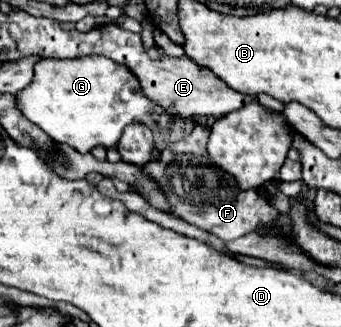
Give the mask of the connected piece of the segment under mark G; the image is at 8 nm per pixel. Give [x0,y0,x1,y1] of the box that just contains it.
[17,56,175,154]

